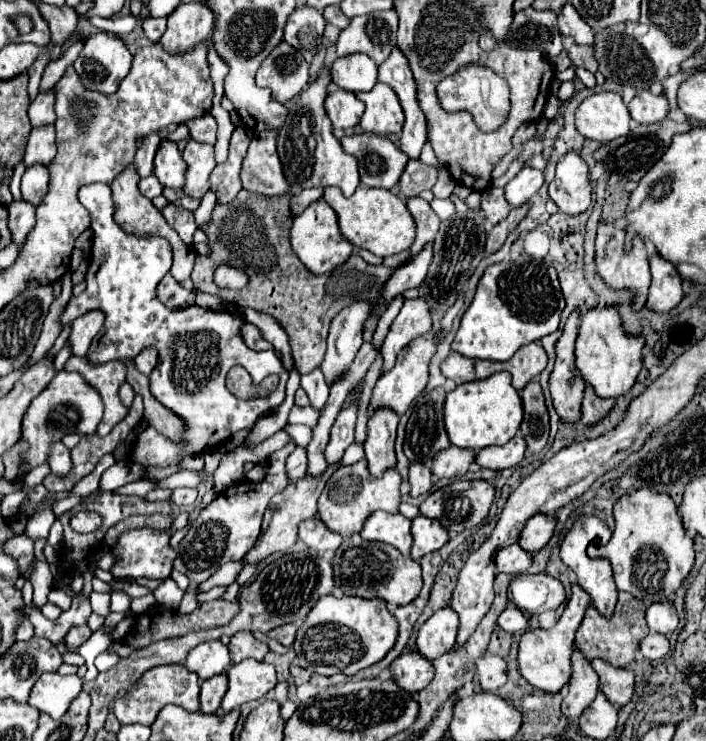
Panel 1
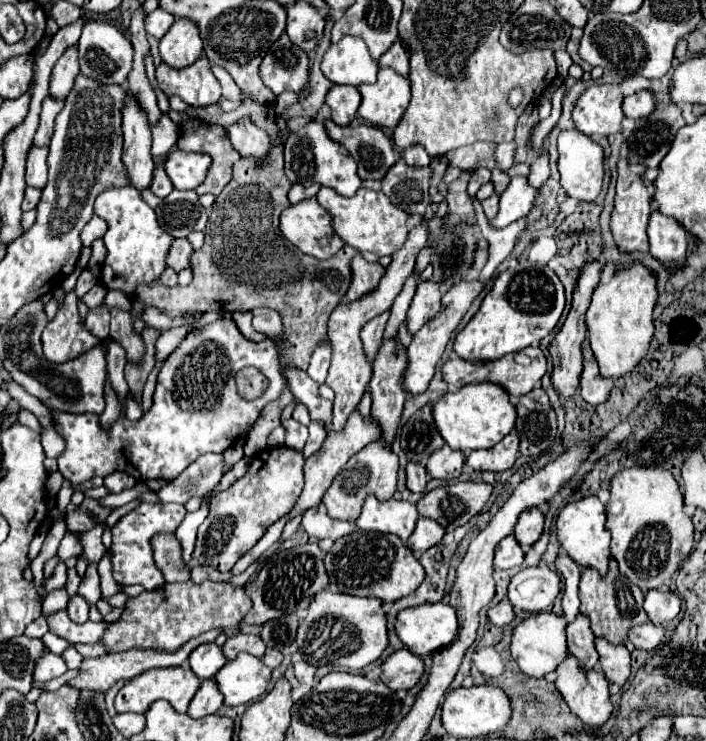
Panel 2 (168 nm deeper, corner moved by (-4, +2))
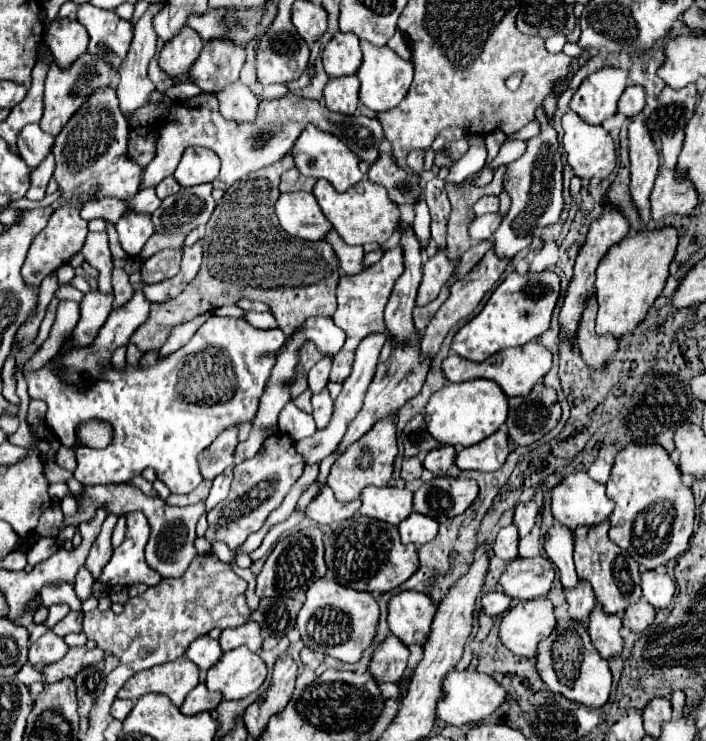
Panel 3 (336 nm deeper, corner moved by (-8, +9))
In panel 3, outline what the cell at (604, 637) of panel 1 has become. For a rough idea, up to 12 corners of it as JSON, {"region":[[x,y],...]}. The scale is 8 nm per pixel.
{"region":[[601,526],[575,530],[575,568],[609,614],[641,600],[639,566]]}

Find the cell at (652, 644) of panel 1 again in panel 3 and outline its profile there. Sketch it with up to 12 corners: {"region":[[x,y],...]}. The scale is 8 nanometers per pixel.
{"region":[[641,600],[625,610],[623,626],[643,632],[655,618],[655,608]]}

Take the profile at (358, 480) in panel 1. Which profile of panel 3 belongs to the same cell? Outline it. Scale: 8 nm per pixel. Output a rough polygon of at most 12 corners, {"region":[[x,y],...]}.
{"region":[[395,416],[353,442],[331,466],[339,502],[387,486],[397,456]]}

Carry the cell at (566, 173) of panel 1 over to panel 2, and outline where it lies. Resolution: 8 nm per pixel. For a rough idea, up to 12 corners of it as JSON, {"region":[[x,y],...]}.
{"region":[[577,129],[559,135],[561,187],[595,201],[603,149]]}

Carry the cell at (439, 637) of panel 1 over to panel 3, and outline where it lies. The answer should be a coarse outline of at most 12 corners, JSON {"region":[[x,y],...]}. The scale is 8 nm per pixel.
{"region":[[405,590],[389,600],[387,624],[405,646],[423,646],[437,604]]}

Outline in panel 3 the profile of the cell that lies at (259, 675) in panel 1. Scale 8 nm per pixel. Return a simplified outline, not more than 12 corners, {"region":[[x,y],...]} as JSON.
{"region":[[241,646],[207,670],[205,686],[237,700],[263,684],[259,654]]}

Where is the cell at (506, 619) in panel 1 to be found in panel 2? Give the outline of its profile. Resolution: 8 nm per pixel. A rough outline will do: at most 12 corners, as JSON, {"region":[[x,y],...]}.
{"region":[[507,599],[491,607],[487,615],[497,627],[515,621],[513,605]]}

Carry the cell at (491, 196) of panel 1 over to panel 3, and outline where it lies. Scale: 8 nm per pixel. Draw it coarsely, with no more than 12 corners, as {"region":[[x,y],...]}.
{"region":[[483,196],[473,204],[475,216],[499,210],[497,196]]}

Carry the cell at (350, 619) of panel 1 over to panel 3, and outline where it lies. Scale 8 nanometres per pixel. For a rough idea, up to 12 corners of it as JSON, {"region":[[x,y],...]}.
{"region":[[319,578],[297,630],[307,648],[357,662],[373,642],[371,594]]}

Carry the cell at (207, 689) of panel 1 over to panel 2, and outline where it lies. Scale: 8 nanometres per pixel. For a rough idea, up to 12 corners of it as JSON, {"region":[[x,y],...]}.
{"region":[[215,679],[201,683],[189,705],[193,719],[217,713],[223,705]]}

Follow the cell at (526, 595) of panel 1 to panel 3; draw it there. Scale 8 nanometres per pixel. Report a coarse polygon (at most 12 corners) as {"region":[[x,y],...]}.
{"region":[[515,558],[499,578],[509,598],[533,600],[553,584],[553,564]]}

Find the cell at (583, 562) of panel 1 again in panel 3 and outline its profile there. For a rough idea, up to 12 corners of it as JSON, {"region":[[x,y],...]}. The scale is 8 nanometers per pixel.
{"region":[[585,470],[551,490],[551,512],[567,528],[609,518],[605,484]]}

